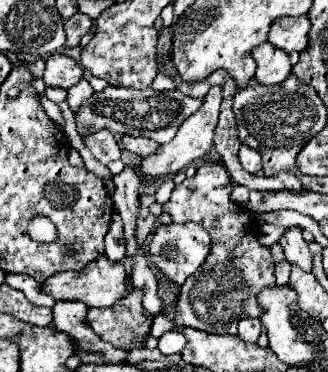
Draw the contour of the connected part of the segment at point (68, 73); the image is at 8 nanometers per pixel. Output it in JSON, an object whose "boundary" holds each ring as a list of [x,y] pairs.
{"boundary":[[[55,53],[47,59],[47,65],[45,65],[45,85],[47,87],[59,87],[59,89],[71,89],[73,85],[77,85],[83,77],[83,67],[63,55],[63,53]]]}

